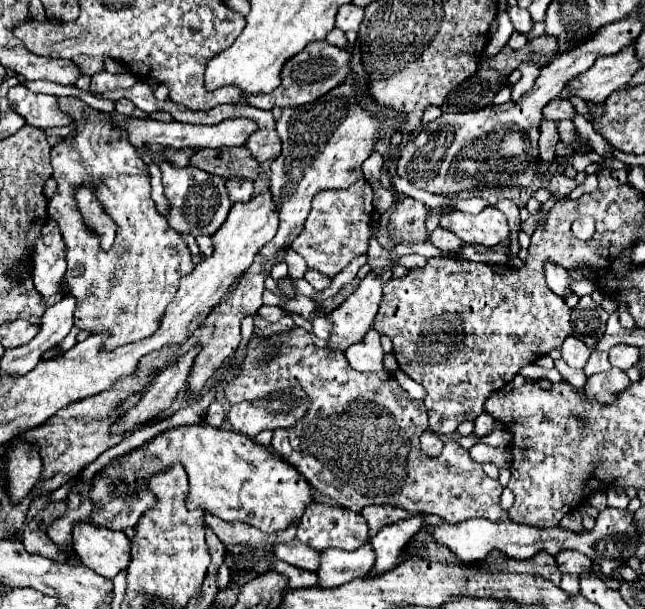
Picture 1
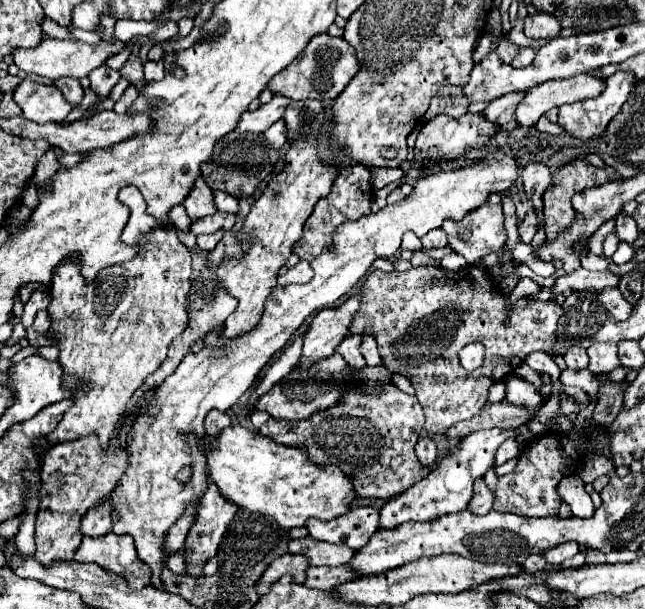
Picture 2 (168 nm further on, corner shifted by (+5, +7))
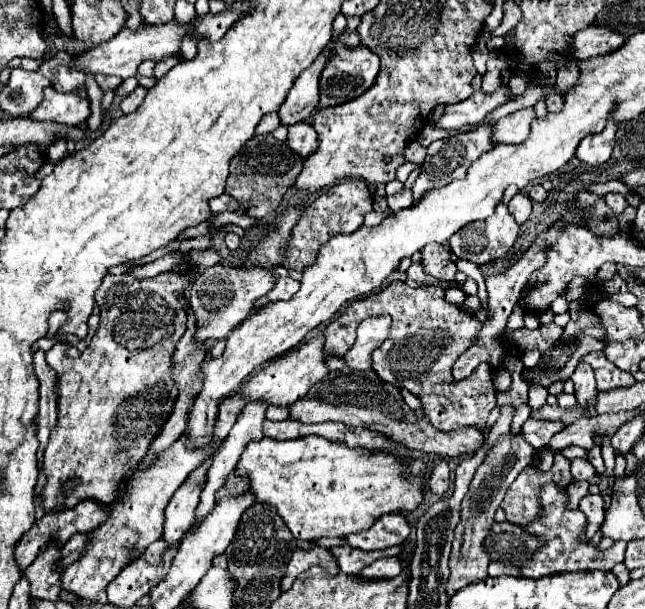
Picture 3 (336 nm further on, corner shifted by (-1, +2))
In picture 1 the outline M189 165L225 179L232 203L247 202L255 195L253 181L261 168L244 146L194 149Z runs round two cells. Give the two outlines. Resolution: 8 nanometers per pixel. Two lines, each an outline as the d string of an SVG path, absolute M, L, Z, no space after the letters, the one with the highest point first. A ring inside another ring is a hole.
M244 146L222 149L197 148L189 157L189 165L202 171L228 178L246 178L252 181L261 172L260 164Z
M228 178L226 185L230 202L247 202L255 195L253 181L246 178Z

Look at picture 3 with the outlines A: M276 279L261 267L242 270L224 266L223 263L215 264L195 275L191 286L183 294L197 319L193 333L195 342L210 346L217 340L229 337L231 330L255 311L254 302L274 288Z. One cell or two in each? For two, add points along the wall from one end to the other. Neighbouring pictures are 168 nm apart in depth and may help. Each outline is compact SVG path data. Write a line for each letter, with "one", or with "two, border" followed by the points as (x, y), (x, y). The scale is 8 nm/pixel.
A: one

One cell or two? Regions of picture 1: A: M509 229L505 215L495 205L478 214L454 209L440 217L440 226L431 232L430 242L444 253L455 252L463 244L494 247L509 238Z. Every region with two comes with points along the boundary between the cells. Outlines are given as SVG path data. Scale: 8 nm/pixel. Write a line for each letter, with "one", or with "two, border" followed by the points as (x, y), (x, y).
A: two, border (440, 226), (453, 231), (465, 243)

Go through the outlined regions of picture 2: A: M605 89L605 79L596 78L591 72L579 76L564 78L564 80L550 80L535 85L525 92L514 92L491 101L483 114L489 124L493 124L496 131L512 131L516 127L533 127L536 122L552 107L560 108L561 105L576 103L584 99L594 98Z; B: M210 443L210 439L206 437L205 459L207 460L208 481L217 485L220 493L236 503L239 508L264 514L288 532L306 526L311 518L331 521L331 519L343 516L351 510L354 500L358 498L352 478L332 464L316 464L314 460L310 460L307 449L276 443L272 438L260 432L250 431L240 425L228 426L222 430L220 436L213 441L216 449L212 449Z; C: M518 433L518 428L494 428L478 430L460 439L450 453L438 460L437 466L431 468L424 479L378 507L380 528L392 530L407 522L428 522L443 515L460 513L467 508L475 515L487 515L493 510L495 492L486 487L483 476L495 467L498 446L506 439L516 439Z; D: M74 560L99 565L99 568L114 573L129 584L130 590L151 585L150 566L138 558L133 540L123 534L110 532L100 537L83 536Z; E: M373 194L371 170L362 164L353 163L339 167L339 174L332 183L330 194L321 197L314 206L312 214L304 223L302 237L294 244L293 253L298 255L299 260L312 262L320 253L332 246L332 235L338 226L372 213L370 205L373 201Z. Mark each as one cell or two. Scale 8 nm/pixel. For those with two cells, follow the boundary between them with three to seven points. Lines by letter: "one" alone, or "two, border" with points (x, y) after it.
A: two, border (525, 92), (512, 112), (512, 117), (517, 126)
B: one
C: two, border (482, 478), (480, 477), (472, 485), (472, 496), (467, 504), (468, 507)
D: one
E: one

